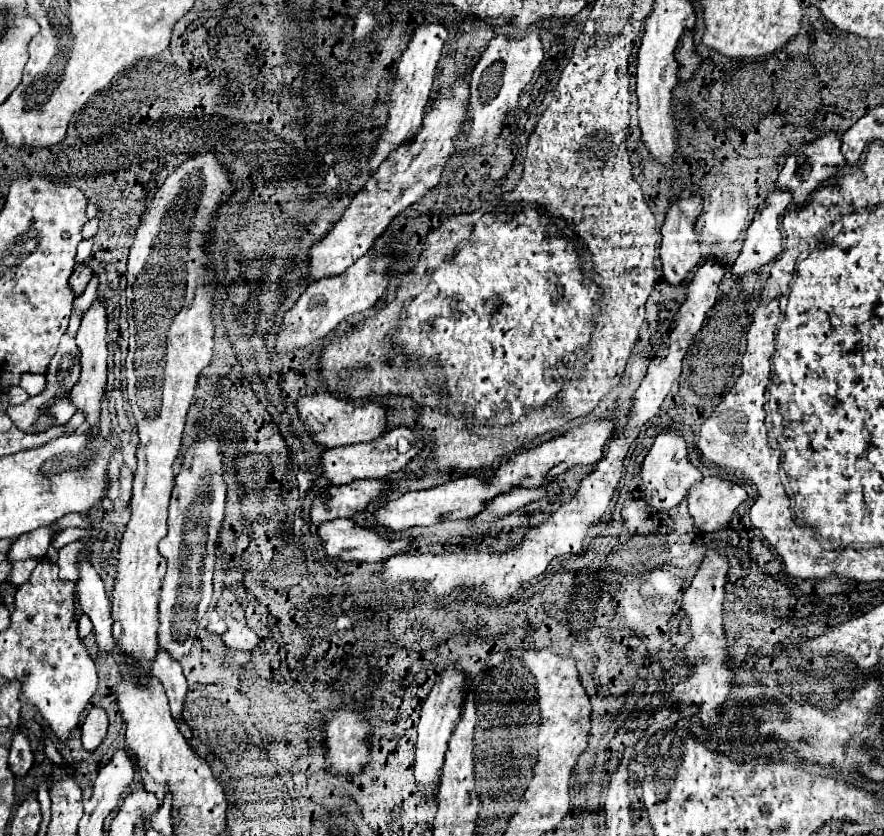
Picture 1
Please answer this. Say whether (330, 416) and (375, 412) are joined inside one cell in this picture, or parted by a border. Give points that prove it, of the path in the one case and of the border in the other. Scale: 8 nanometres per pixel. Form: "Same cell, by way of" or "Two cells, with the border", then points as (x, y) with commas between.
Same cell, by way of (330, 414), (346, 418), (369, 412)

